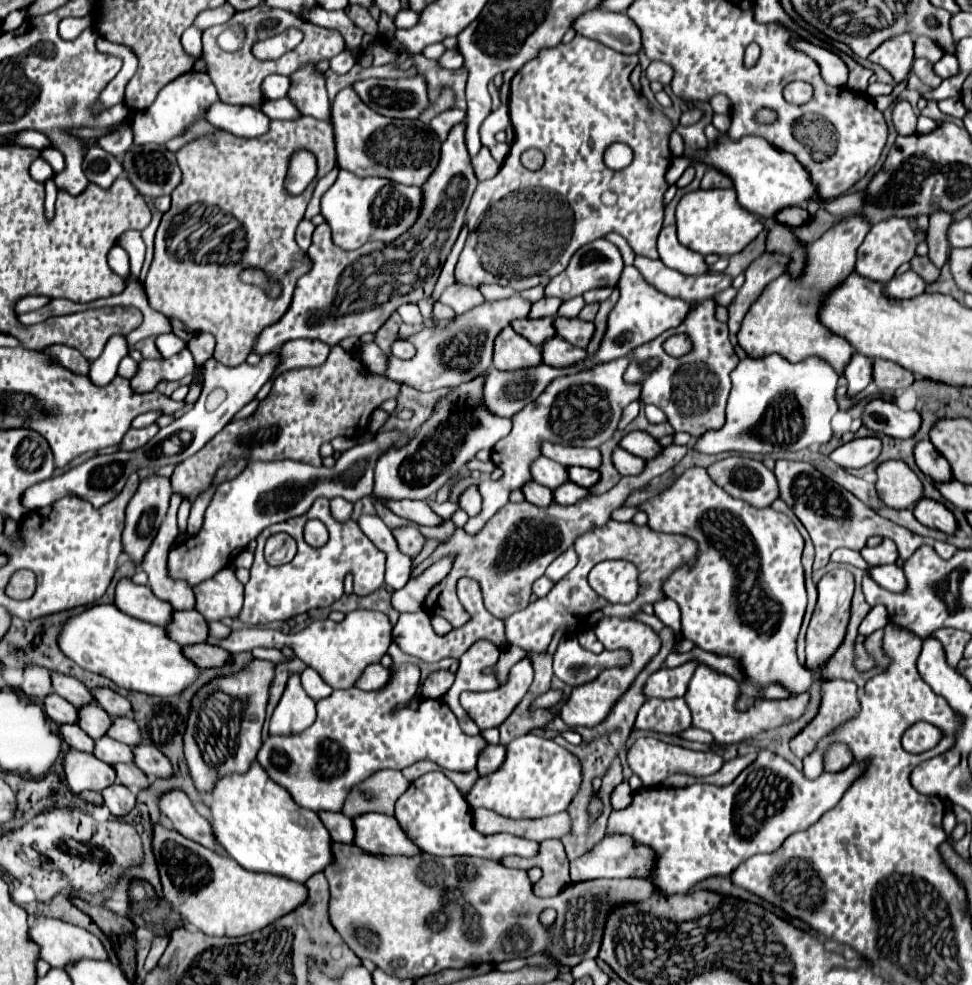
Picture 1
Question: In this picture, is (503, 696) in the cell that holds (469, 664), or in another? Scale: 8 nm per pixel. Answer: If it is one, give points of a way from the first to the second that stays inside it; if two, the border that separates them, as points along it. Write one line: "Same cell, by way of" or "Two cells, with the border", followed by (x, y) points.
Two cells, with the border (481, 730), (472, 721), (472, 718), (467, 716), (466, 711), (460, 705), (459, 696), (467, 690), (478, 693), (480, 691), (494, 691), (498, 685)

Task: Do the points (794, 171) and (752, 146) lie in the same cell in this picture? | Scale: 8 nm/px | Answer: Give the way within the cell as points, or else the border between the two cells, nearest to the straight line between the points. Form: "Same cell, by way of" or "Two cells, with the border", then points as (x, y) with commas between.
Same cell, by way of (785, 170)

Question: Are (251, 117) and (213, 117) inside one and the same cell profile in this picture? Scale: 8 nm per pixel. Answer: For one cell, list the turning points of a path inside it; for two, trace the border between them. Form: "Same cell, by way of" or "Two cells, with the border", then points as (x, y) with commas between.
Same cell, by way of (232, 118)

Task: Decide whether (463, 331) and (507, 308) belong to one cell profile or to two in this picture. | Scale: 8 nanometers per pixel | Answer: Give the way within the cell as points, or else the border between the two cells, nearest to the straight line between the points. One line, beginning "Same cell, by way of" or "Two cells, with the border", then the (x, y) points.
Same cell, by way of (486, 314)

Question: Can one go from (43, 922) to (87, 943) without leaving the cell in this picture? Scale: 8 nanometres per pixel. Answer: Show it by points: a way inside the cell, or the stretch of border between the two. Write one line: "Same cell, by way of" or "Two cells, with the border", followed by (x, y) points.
Same cell, by way of (65, 936)

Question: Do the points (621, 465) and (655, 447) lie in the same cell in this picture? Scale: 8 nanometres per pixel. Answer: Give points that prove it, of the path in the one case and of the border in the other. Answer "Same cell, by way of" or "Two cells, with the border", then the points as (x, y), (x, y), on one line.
Two cells, with the border (620, 446), (622, 449), (632, 453), (632, 455), (637, 455), (647, 462)

